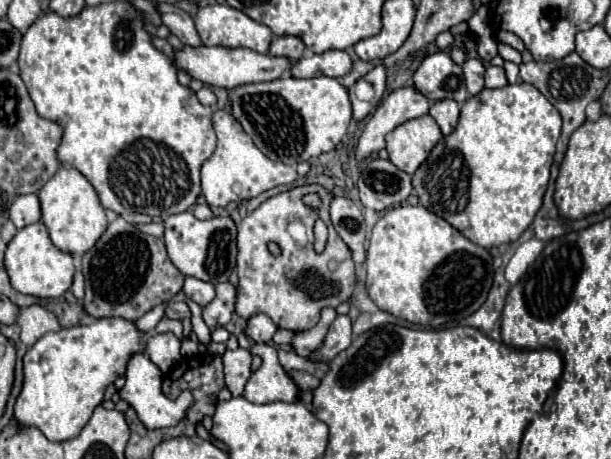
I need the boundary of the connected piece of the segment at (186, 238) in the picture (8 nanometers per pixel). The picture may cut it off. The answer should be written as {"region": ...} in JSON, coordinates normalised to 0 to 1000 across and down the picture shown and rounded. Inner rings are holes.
{"region":[[[311,458],[278,471],[268,484],[268,527],[275,562],[301,597],[344,619],[360,619],[376,606],[386,580],[386,492],[376,471],[350,471],[344,479],[324,479]]]}

